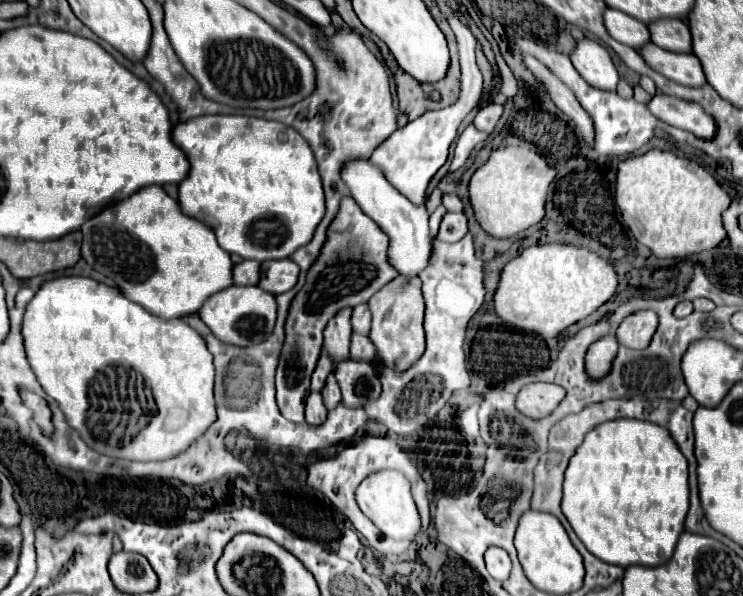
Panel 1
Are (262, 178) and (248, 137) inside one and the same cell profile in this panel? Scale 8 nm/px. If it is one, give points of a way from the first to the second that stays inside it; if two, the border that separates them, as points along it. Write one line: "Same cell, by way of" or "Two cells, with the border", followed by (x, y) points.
Same cell, by way of (258, 159)

